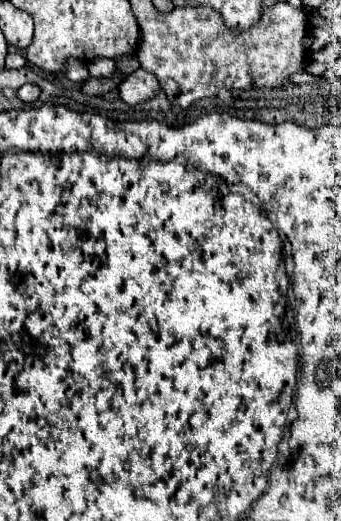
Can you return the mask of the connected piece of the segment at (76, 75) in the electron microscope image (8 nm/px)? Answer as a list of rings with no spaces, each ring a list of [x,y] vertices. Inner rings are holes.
[[[73,60],[73,64],[65,64],[65,72],[63,72],[71,82],[79,82],[79,80],[87,80],[89,72],[85,68],[85,64],[81,64],[79,60]]]

